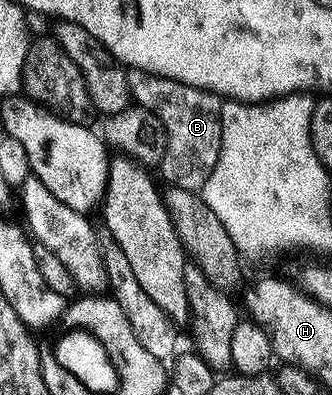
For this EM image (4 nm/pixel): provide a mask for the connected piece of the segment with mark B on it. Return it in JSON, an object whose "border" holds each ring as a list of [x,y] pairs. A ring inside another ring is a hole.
{"border":[[[128,69],[127,79],[132,99],[153,112],[167,133],[167,147],[161,163],[164,183],[167,186],[202,188],[205,180],[209,180],[221,152],[223,102],[219,95],[144,70]]]}

